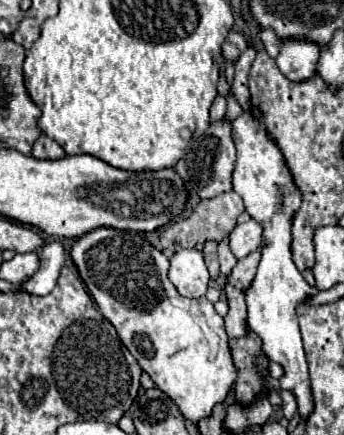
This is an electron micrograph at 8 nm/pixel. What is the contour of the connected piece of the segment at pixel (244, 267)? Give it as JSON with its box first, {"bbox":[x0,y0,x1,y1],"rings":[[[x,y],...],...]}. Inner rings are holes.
{"bbox":[228,247,262,291],"rings":[[[260,247],[258,251],[254,251],[254,253],[250,253],[248,257],[240,259],[238,265],[236,265],[236,269],[234,269],[232,275],[228,277],[228,281],[230,281],[234,287],[246,291],[246,289],[252,285],[254,277],[256,277],[256,267],[258,267],[258,263],[260,263],[260,255],[262,255],[262,247]]]}

